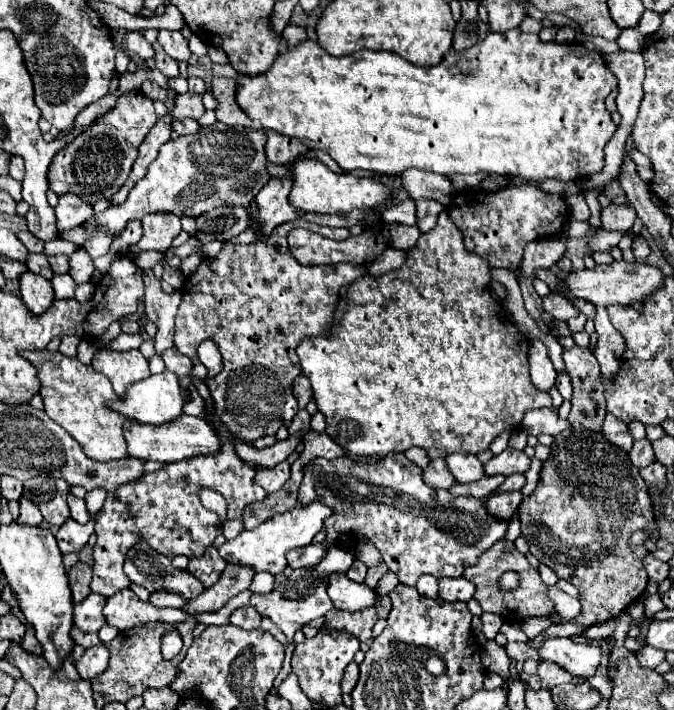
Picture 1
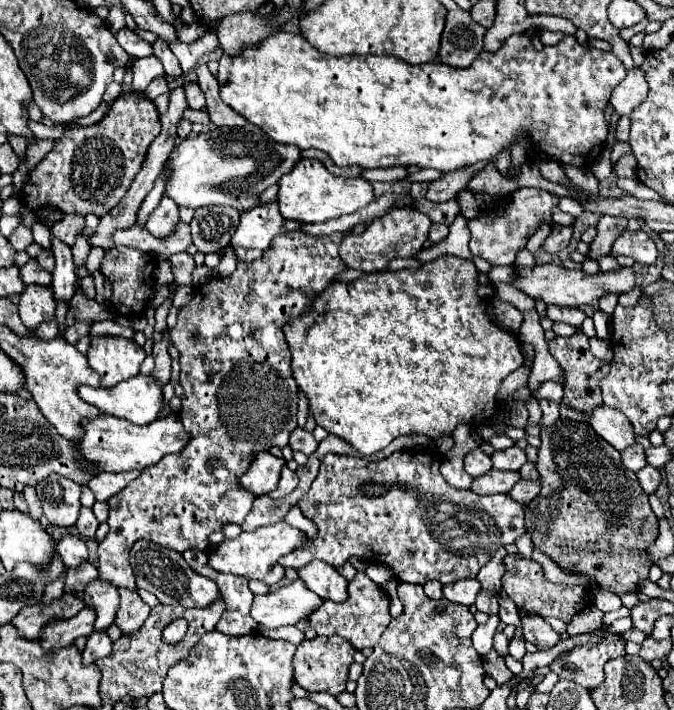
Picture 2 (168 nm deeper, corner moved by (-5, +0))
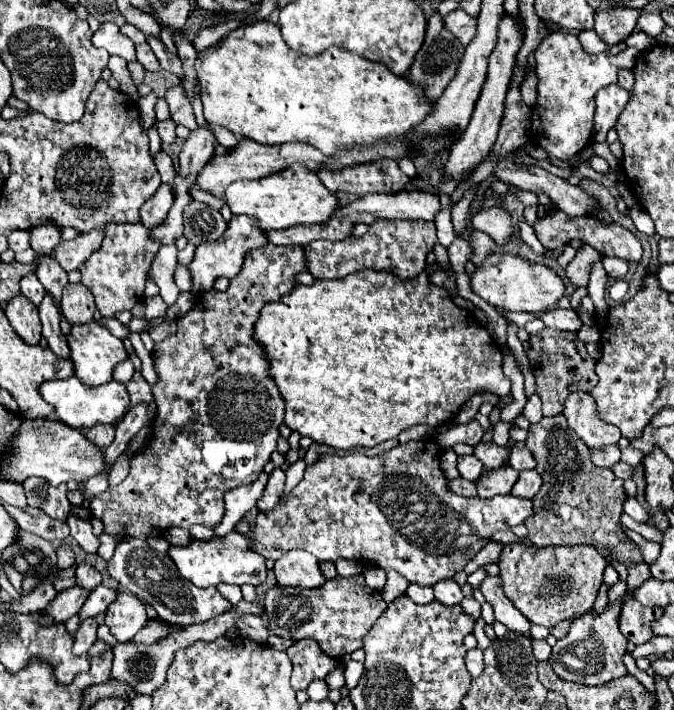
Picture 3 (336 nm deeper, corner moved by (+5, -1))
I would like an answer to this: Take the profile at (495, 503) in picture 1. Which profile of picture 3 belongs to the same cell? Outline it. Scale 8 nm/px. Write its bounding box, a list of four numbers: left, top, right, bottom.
[512,469,542,499]

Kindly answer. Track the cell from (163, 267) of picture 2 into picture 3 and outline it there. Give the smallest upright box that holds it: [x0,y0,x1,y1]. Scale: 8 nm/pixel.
[148,245,178,305]

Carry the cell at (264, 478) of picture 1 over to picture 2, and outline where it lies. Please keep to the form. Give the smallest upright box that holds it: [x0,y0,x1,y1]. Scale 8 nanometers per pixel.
[268,466,298,498]

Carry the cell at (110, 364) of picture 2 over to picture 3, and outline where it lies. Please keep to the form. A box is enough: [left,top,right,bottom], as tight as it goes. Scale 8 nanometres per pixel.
[68,321,128,385]

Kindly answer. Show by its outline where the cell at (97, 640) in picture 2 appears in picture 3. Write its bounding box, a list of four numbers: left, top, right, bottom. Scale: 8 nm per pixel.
[74,617,98,655]

